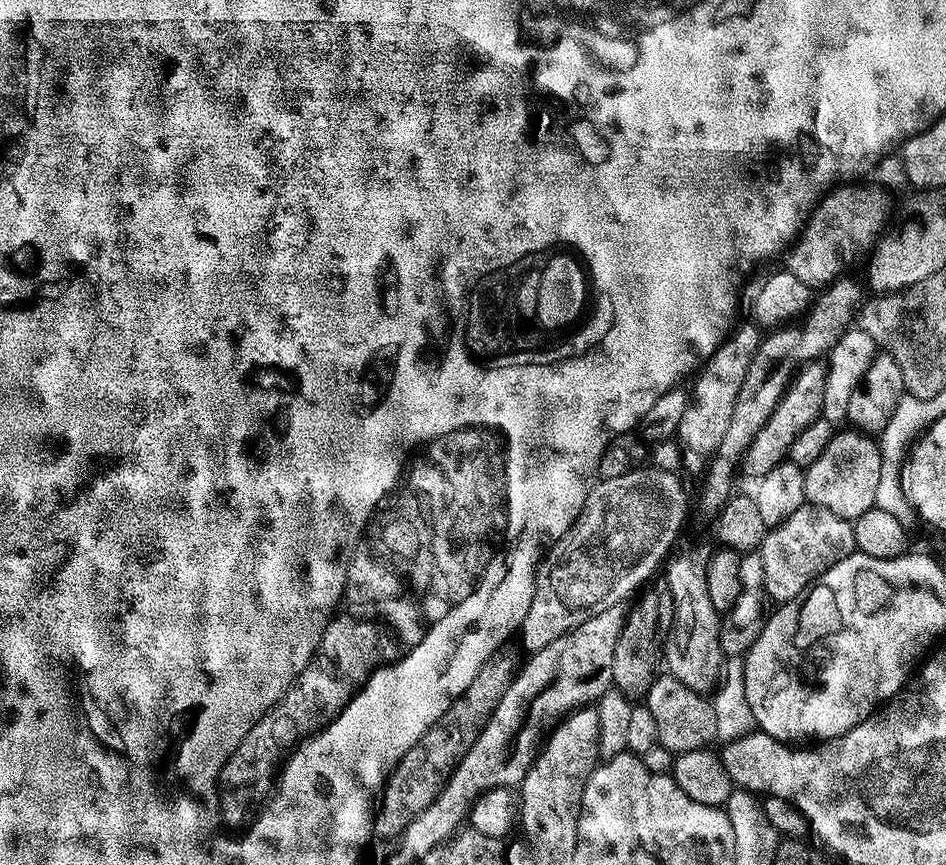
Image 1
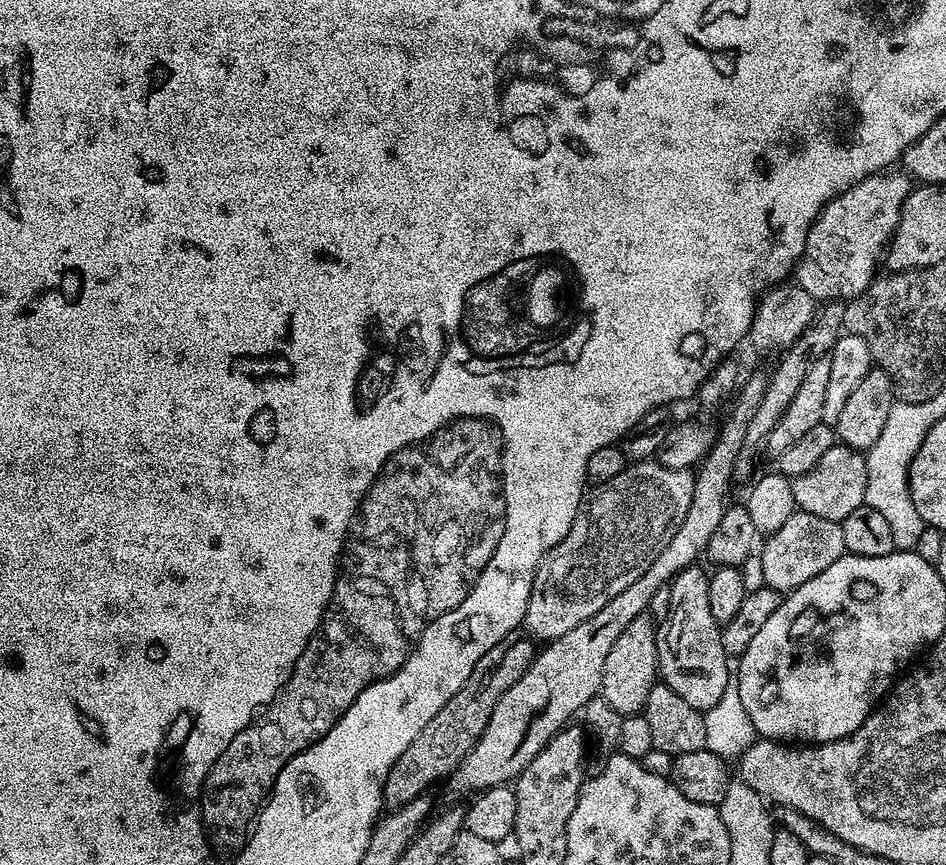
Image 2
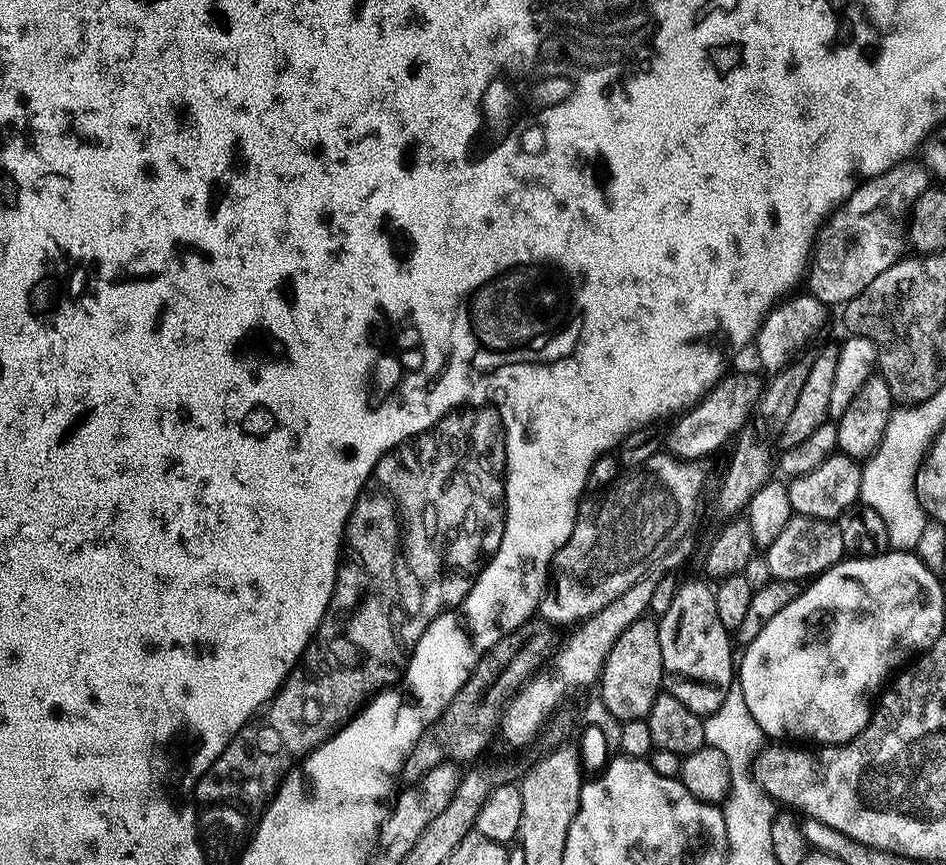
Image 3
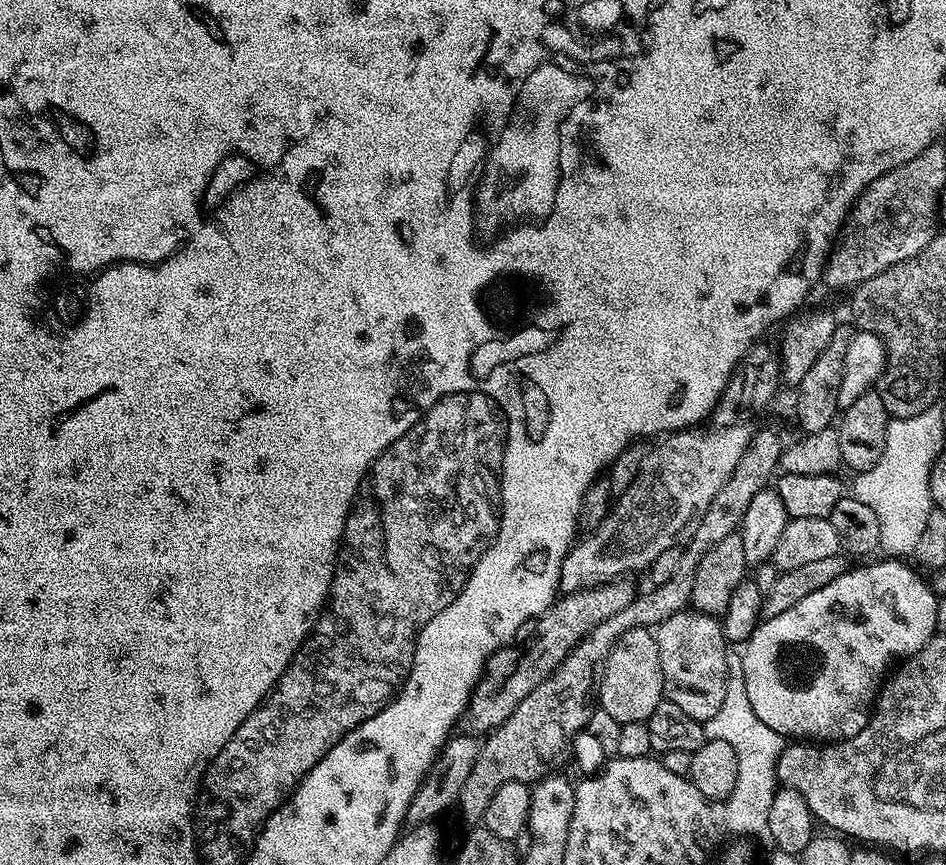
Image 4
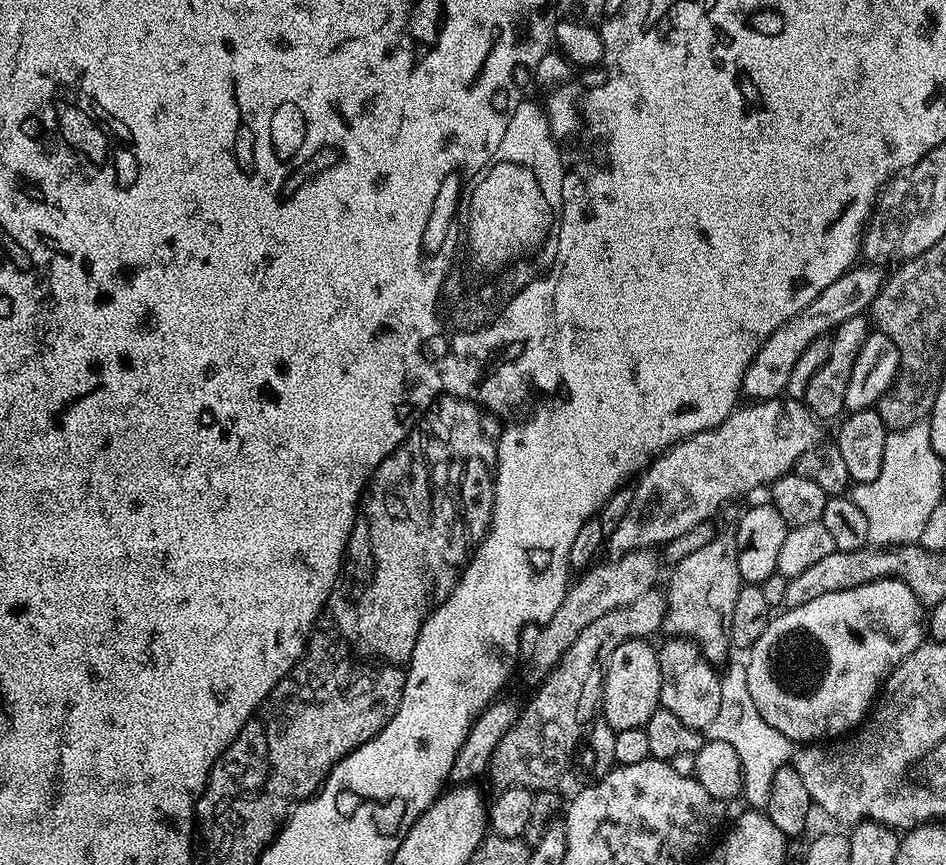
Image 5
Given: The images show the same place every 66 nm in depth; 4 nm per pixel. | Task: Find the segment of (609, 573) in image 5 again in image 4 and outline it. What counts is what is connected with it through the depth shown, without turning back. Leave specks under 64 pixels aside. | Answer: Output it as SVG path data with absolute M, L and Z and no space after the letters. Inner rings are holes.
M613 582L585 592L569 593L557 599L551 609L535 621L536 637L533 638L532 645L521 654L516 669L505 678L504 685L481 708L471 709L472 721L469 722L467 731L472 734L487 734L506 722L506 718L510 718L510 714L518 710L518 702L522 702L522 698L527 698L533 690L538 690L538 686L542 686L542 682L546 682L546 678L554 674L556 667L570 654L570 650L574 650L583 636L590 634L590 630L594 630L598 622L606 622L610 614L626 610L626 606L630 606L637 594L637 589L632 589L628 582Z

